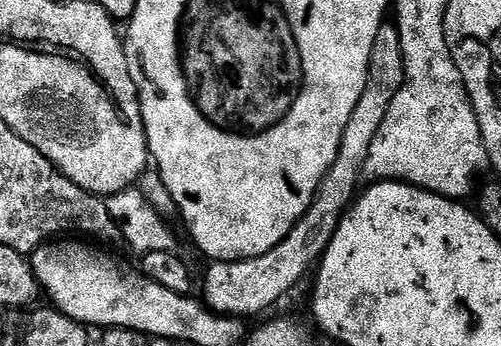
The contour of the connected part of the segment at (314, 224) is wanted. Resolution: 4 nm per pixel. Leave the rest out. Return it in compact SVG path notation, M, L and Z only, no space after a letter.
M384 23L377 31L377 39L373 39L365 91L361 91L361 99L357 107L353 107L349 123L345 123L345 135L341 135L337 159L329 167L325 179L315 192L313 203L305 211L305 215L301 215L289 235L285 235L285 239L281 239L281 243L273 247L273 251L265 251L265 255L260 257L208 264L207 274L203 277L203 293L201 292L208 309L240 319L255 317L258 313L273 308L307 272L312 272L313 266L322 258L327 245L333 239L339 220L347 212L360 188L363 163L369 153L373 135L377 133L381 123L385 123L389 103L393 103L393 95L397 95L402 82L403 56L399 30L394 24Z

